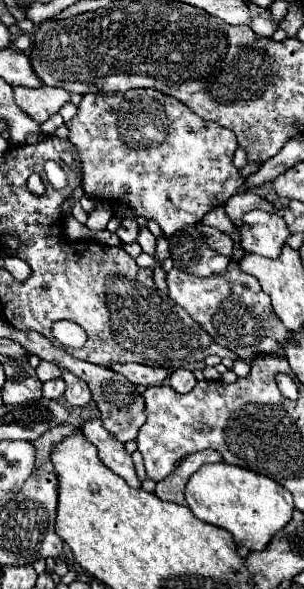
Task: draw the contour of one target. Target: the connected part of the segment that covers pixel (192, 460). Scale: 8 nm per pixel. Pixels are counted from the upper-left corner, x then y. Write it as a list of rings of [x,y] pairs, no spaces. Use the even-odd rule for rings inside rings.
[[[203,450],[203,452],[195,452],[195,454],[187,456],[187,460],[183,460],[169,478],[165,478],[157,484],[155,494],[165,502],[185,504],[183,490],[185,490],[189,476],[193,472],[197,472],[203,464],[209,464],[209,462],[221,462],[221,454],[217,450]]]

